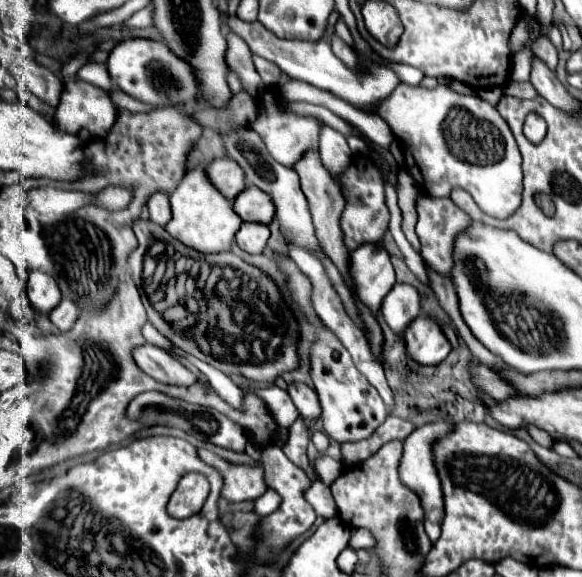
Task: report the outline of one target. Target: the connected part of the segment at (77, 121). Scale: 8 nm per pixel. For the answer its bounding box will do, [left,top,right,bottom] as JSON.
[53,48,117,138]

